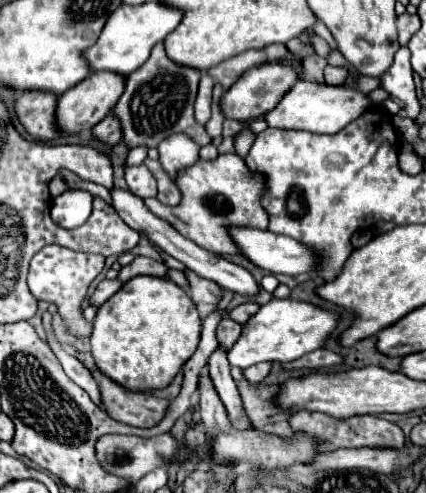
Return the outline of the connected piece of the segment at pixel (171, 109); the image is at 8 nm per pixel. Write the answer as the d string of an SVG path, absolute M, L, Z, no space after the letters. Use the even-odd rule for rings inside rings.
M158 43L152 49L152 55L140 71L134 71L128 75L124 93L110 111L110 115L120 119L122 125L122 143L128 149L134 147L156 147L160 141L164 141L172 133L184 133L196 141L196 145L208 145L210 137L206 135L204 127L198 125L192 119L192 107L198 93L198 81L200 71L192 71L190 67L176 67L170 59L166 59L164 45ZM136 95L136 111L132 109L132 101Z

